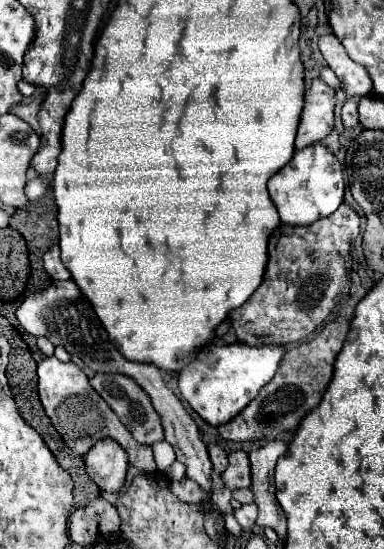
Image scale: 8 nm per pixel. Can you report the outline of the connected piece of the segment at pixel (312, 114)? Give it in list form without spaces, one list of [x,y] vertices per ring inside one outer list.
[[[313,79],[305,95],[305,109],[301,113],[301,123],[295,139],[297,149],[319,143],[333,131],[335,119],[333,109],[335,109],[335,91],[321,79]]]

